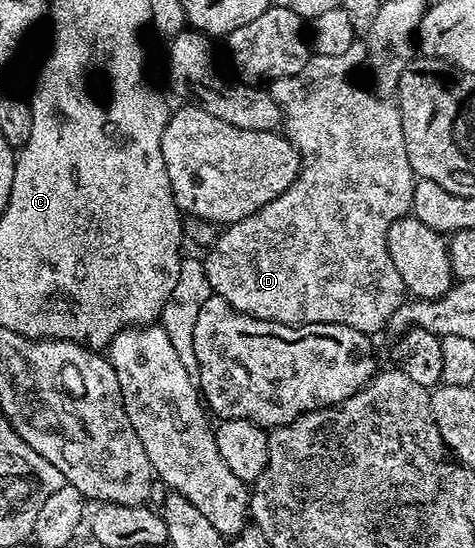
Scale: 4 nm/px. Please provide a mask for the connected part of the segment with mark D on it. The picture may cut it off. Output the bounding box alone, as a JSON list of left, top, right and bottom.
[203,42,417,334]

